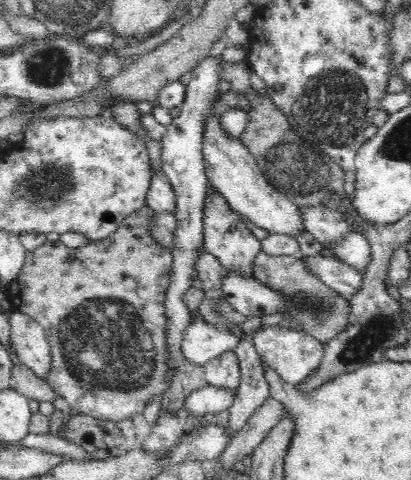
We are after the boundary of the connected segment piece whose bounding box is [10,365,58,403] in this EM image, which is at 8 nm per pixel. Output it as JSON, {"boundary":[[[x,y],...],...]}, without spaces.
{"boundary":[[[22,365],[13,366],[10,386],[28,398],[40,402],[54,402],[57,392],[42,378]]]}

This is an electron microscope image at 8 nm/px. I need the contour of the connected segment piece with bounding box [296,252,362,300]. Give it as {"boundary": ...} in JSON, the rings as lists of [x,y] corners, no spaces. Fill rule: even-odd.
{"boundary":[[[296,254],[301,264],[320,284],[350,300],[361,287],[362,276],[354,267],[348,266],[334,257],[320,254]]]}

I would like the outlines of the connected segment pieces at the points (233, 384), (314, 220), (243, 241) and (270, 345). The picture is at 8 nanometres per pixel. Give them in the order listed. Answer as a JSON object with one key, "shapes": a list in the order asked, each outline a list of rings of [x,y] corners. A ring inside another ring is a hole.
{"shapes":[[[[235,351],[225,352],[222,356],[210,360],[205,370],[206,382],[214,388],[224,389],[230,394],[236,394],[241,383],[241,370]]],[[[297,206],[297,213],[301,220],[301,226],[315,235],[323,245],[338,240],[344,232],[348,232],[352,228],[342,213],[334,207]]],[[[210,184],[205,188],[202,210],[202,244],[218,258],[223,268],[242,267],[246,273],[252,274],[252,259],[261,249],[261,241],[252,233],[251,224],[232,209],[226,197]]],[[[262,325],[251,336],[251,343],[259,354],[265,368],[273,370],[286,382],[295,385],[316,368],[323,357],[323,342],[312,336],[308,331],[296,326]]]]}

